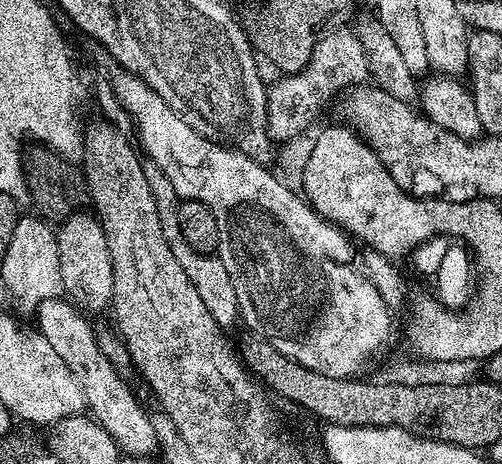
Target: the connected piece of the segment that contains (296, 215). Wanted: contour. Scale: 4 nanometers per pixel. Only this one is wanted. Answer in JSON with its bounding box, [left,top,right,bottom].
[108,68,392,377]

